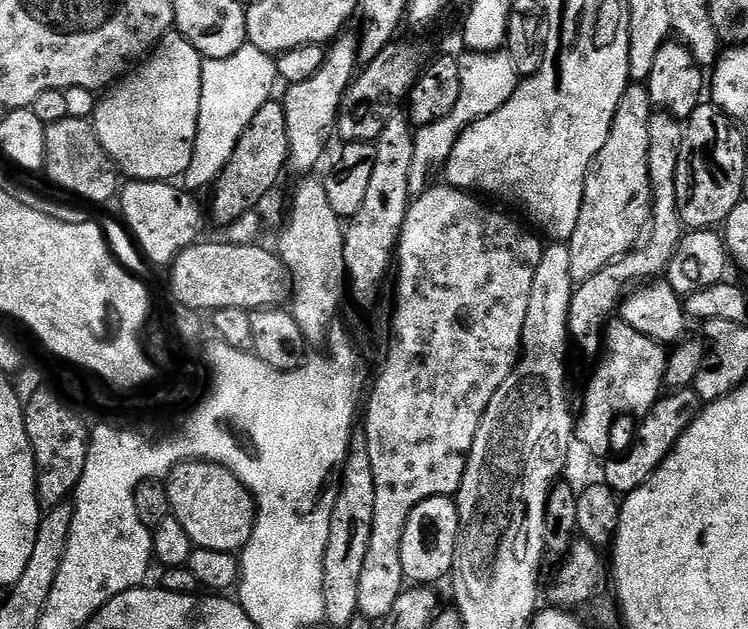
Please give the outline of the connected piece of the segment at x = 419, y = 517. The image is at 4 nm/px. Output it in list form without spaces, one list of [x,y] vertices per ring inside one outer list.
[[[435,496],[426,498],[426,502],[418,502],[410,514],[402,534],[402,570],[405,581],[416,586],[436,586],[440,579],[447,577],[454,566],[454,550],[458,546],[458,530],[460,529],[460,515],[456,509],[456,502],[450,496]]]

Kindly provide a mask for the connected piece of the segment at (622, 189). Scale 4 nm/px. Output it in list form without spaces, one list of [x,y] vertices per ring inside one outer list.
[[[640,82],[629,83],[622,94],[622,102],[618,102],[606,146],[598,150],[594,162],[588,167],[578,226],[574,229],[572,239],[567,241],[570,274],[576,284],[594,278],[598,270],[633,251],[652,223],[648,123],[653,111],[654,105],[647,87]]]

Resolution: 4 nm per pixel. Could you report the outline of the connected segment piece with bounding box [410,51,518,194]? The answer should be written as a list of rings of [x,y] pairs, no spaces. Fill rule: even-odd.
[[[503,51],[499,52],[468,52],[459,57],[460,69],[462,70],[462,98],[458,98],[458,106],[454,106],[454,110],[450,110],[450,114],[446,114],[446,118],[442,118],[442,122],[434,122],[430,126],[419,129],[416,132],[416,145],[414,146],[414,162],[410,170],[410,193],[419,194],[429,187],[430,180],[428,175],[431,174],[432,168],[439,169],[450,158],[450,150],[454,150],[454,142],[458,142],[461,134],[467,130],[475,122],[486,118],[490,114],[494,114],[494,110],[498,110],[506,101],[514,94],[518,77],[512,60]]]

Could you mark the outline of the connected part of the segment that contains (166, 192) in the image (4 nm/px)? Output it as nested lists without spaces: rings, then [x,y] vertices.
[[[129,179],[127,183],[119,189],[118,205],[120,212],[124,215],[124,220],[128,223],[128,228],[132,231],[134,239],[140,243],[140,248],[144,251],[144,256],[152,264],[171,265],[172,259],[182,250],[186,250],[191,244],[197,243],[201,239],[200,227],[206,224],[206,216],[200,213],[200,204],[195,200],[193,193],[188,190],[181,190],[172,182],[163,180],[133,180]]]

